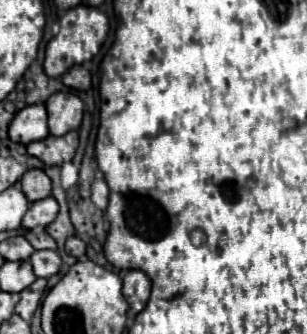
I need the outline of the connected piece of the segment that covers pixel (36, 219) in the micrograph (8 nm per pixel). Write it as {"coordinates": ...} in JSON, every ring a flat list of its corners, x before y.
{"coordinates":[[48,196,42,202,32,202,30,210,26,212,26,216,22,220,22,226,28,230,32,230,36,226,48,226,58,216,58,210,60,210,60,206,54,196]]}

